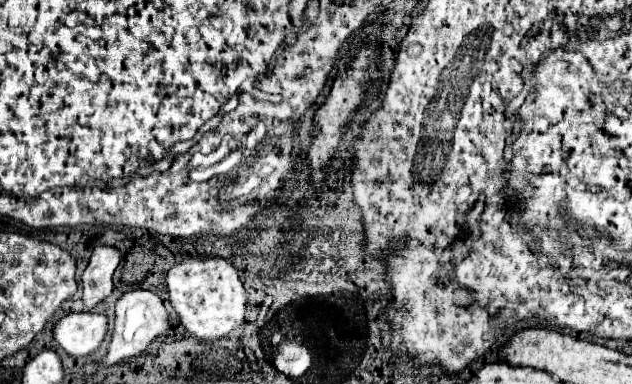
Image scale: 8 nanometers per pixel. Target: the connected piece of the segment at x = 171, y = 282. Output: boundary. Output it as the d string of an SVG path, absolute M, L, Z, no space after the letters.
M186 259L168 271L166 287L182 325L202 341L226 337L244 321L246 291L238 279L236 267L224 259Z

